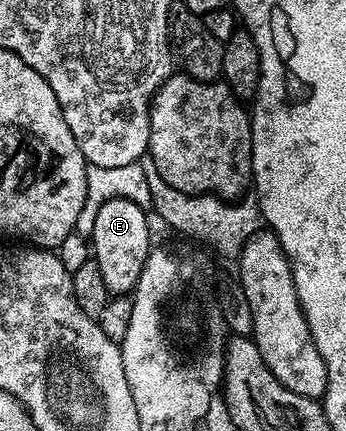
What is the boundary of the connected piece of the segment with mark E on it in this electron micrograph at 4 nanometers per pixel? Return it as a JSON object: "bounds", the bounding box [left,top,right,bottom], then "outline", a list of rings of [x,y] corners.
{"bounds":[91,199,151,295],"outline":[[[129,199],[107,200],[96,213],[91,235],[91,258],[99,264],[103,284],[107,284],[110,295],[132,295],[139,284],[139,276],[151,249],[147,212]]]}

